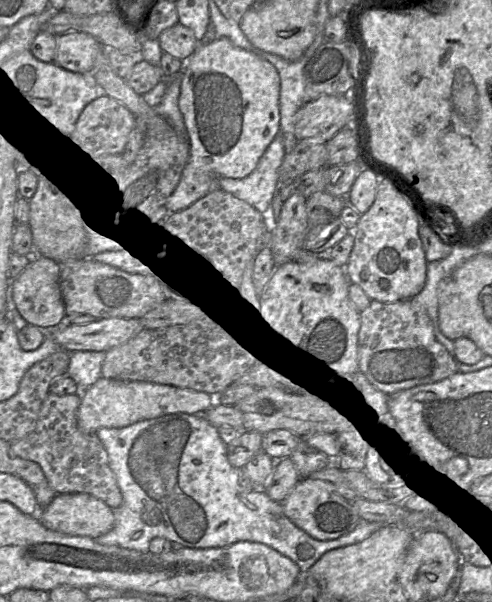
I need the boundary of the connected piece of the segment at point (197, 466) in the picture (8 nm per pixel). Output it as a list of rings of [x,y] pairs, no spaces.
[[[171,413],[162,416],[138,421],[123,428],[101,428],[97,436],[104,446],[109,460],[110,468],[115,474],[118,487],[121,491],[123,502],[120,507],[114,509],[115,524],[113,528],[103,536],[96,539],[99,544],[107,546],[118,546],[128,550],[135,550],[141,553],[149,552],[149,544],[154,538],[164,538],[172,544],[177,544],[181,548],[208,549],[223,548],[237,542],[255,542],[265,544],[278,551],[285,557],[290,558],[300,568],[301,573],[307,572],[327,551],[359,543],[382,527],[382,523],[361,521],[351,532],[333,539],[321,541],[311,537],[302,529],[298,528],[284,513],[282,503],[275,502],[266,494],[264,487],[252,492],[245,492],[238,484],[238,469],[234,468],[228,461],[227,446],[220,438],[218,428],[214,427],[204,415],[191,415],[186,413]]]

